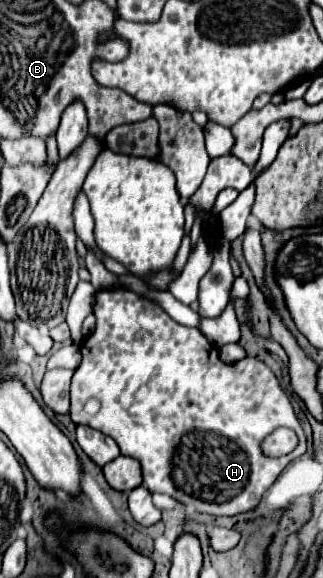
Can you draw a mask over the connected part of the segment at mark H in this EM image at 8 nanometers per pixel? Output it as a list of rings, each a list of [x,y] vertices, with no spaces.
[[[116,287],[116,289],[104,289],[96,293],[96,305],[94,305],[94,315],[96,315],[96,329],[90,337],[84,339],[82,343],[82,361],[80,365],[74,369],[74,377],[72,377],[72,385],[70,385],[70,417],[76,425],[86,425],[92,427],[108,437],[112,437],[120,451],[128,457],[134,457],[140,461],[142,465],[142,483],[148,487],[148,491],[152,493],[166,493],[170,497],[174,497],[176,501],[200,511],[200,513],[208,513],[208,515],[236,515],[236,513],[244,513],[250,511],[258,505],[260,497],[264,495],[264,491],[276,481],[276,477],[282,473],[282,469],[290,463],[292,457],[284,455],[284,457],[268,457],[262,451],[262,441],[276,431],[278,427],[288,427],[294,429],[296,435],[300,437],[300,455],[306,451],[306,437],[302,433],[302,427],[294,415],[290,397],[284,393],[284,389],[280,387],[276,375],[258,359],[254,357],[244,357],[236,363],[224,363],[218,357],[218,349],[216,345],[212,345],[196,327],[186,327],[176,323],[160,305],[156,305],[154,301],[148,301],[128,289]]]

